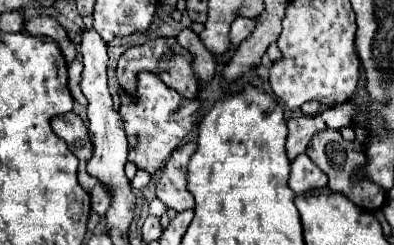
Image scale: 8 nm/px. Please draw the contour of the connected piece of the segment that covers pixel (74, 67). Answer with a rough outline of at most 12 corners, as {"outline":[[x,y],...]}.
{"outline":[[68,64],[68,88],[74,100],[86,107],[79,88],[83,64]]}

